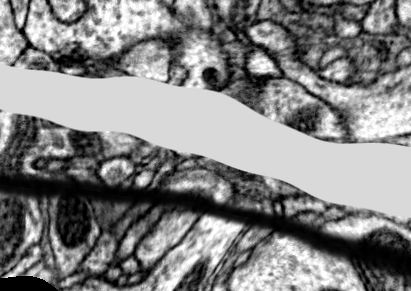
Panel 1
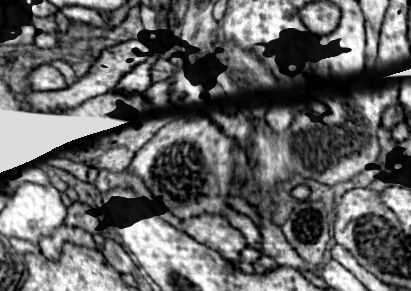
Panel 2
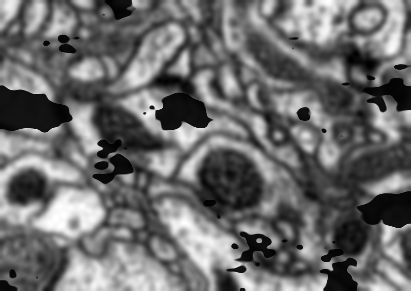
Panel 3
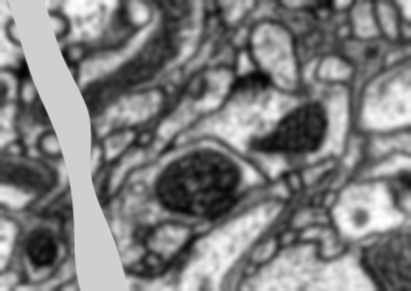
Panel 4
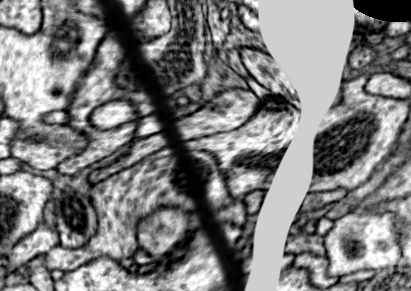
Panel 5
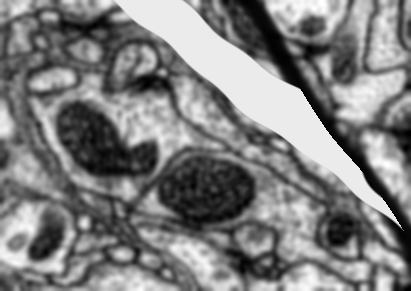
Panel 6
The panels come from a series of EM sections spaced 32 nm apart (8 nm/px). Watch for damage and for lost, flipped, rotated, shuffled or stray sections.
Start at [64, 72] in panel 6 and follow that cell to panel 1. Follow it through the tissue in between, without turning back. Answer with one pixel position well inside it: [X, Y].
[339, 71]

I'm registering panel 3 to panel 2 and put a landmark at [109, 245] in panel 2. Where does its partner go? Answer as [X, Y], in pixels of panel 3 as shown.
[154, 238]

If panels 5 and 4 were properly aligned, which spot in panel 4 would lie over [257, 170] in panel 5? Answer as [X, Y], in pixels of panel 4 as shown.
[274, 154]

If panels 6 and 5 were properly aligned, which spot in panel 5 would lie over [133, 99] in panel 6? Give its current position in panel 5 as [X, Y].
[286, 118]

